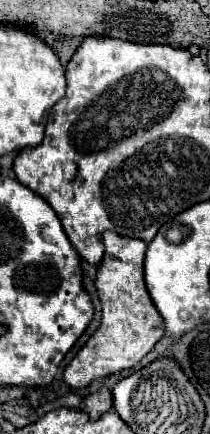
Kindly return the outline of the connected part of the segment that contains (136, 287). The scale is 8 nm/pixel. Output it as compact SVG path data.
M104 232L102 240L106 252L96 276L96 288L102 300L102 324L64 370L64 380L70 388L86 388L96 378L106 378L136 366L164 336L164 318L148 296L144 282L144 256L148 244L116 232Z

